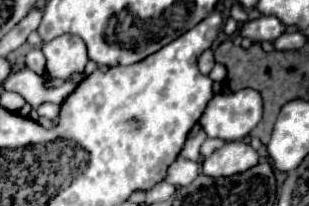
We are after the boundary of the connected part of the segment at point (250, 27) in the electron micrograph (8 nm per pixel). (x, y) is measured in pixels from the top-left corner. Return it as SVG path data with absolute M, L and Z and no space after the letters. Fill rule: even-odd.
M260 16L252 22L248 22L242 28L242 36L252 38L254 42L272 42L280 34L284 34L286 26L276 16Z

